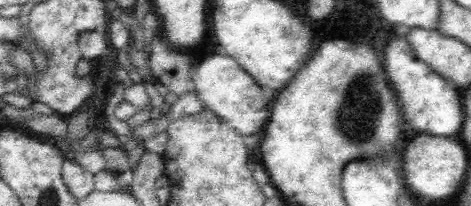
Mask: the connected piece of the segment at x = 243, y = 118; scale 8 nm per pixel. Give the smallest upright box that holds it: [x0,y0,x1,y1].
[192,54,271,137]

